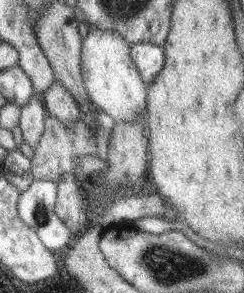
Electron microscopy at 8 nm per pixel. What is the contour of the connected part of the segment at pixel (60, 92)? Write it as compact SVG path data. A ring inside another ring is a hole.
M56 80L50 85L48 91L45 91L43 97L44 106L49 115L67 127L71 127L72 123L83 115L73 95Z

